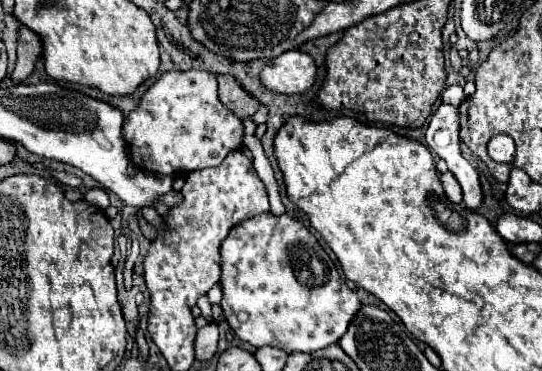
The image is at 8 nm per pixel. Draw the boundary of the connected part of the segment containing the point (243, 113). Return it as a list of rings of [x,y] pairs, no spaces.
[[[216,75],[218,87],[220,87],[220,101],[240,119],[252,119],[252,115],[258,111],[260,101],[252,97],[242,83],[238,83],[232,75]]]

